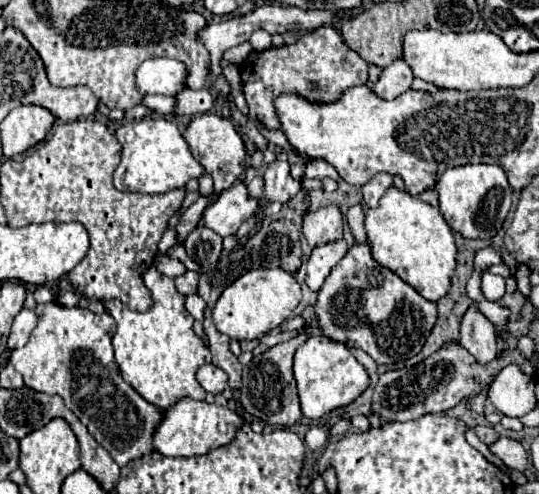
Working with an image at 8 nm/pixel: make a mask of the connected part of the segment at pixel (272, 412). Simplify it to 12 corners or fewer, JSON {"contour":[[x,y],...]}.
{"contour":[[307,335],[243,367],[239,401],[281,427],[303,417],[293,353]]}

